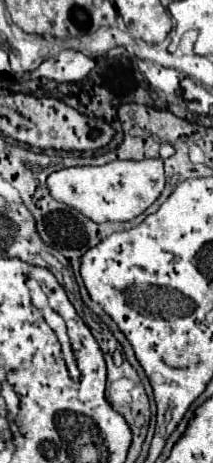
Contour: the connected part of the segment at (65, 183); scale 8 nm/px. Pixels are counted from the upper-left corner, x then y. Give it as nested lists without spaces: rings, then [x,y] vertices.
[[[161,157],[141,159],[141,161],[115,159],[111,163],[97,167],[65,167],[53,171],[47,177],[47,187],[57,201],[77,209],[95,223],[129,221],[135,219],[139,213],[143,213],[161,195],[165,187],[163,159]]]

